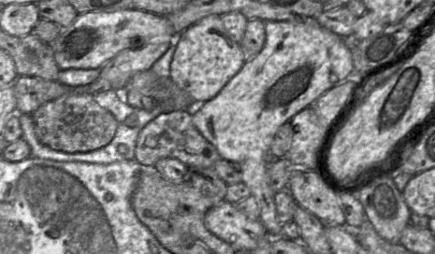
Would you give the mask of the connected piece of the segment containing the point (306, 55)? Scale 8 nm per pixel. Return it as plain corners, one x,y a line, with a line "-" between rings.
313,16
298,17
290,21
266,21
265,33
265,43
261,51
245,62
215,97
202,103
192,115
192,121
203,137
214,145
221,159
240,166
242,182
249,187
251,195
258,203
260,221
271,236
283,237
283,224
278,220
274,201
275,192
269,185
267,155
270,153
270,146
281,125
311,106
327,90
344,82
351,74
353,60
350,42
355,40
343,39
321,26

